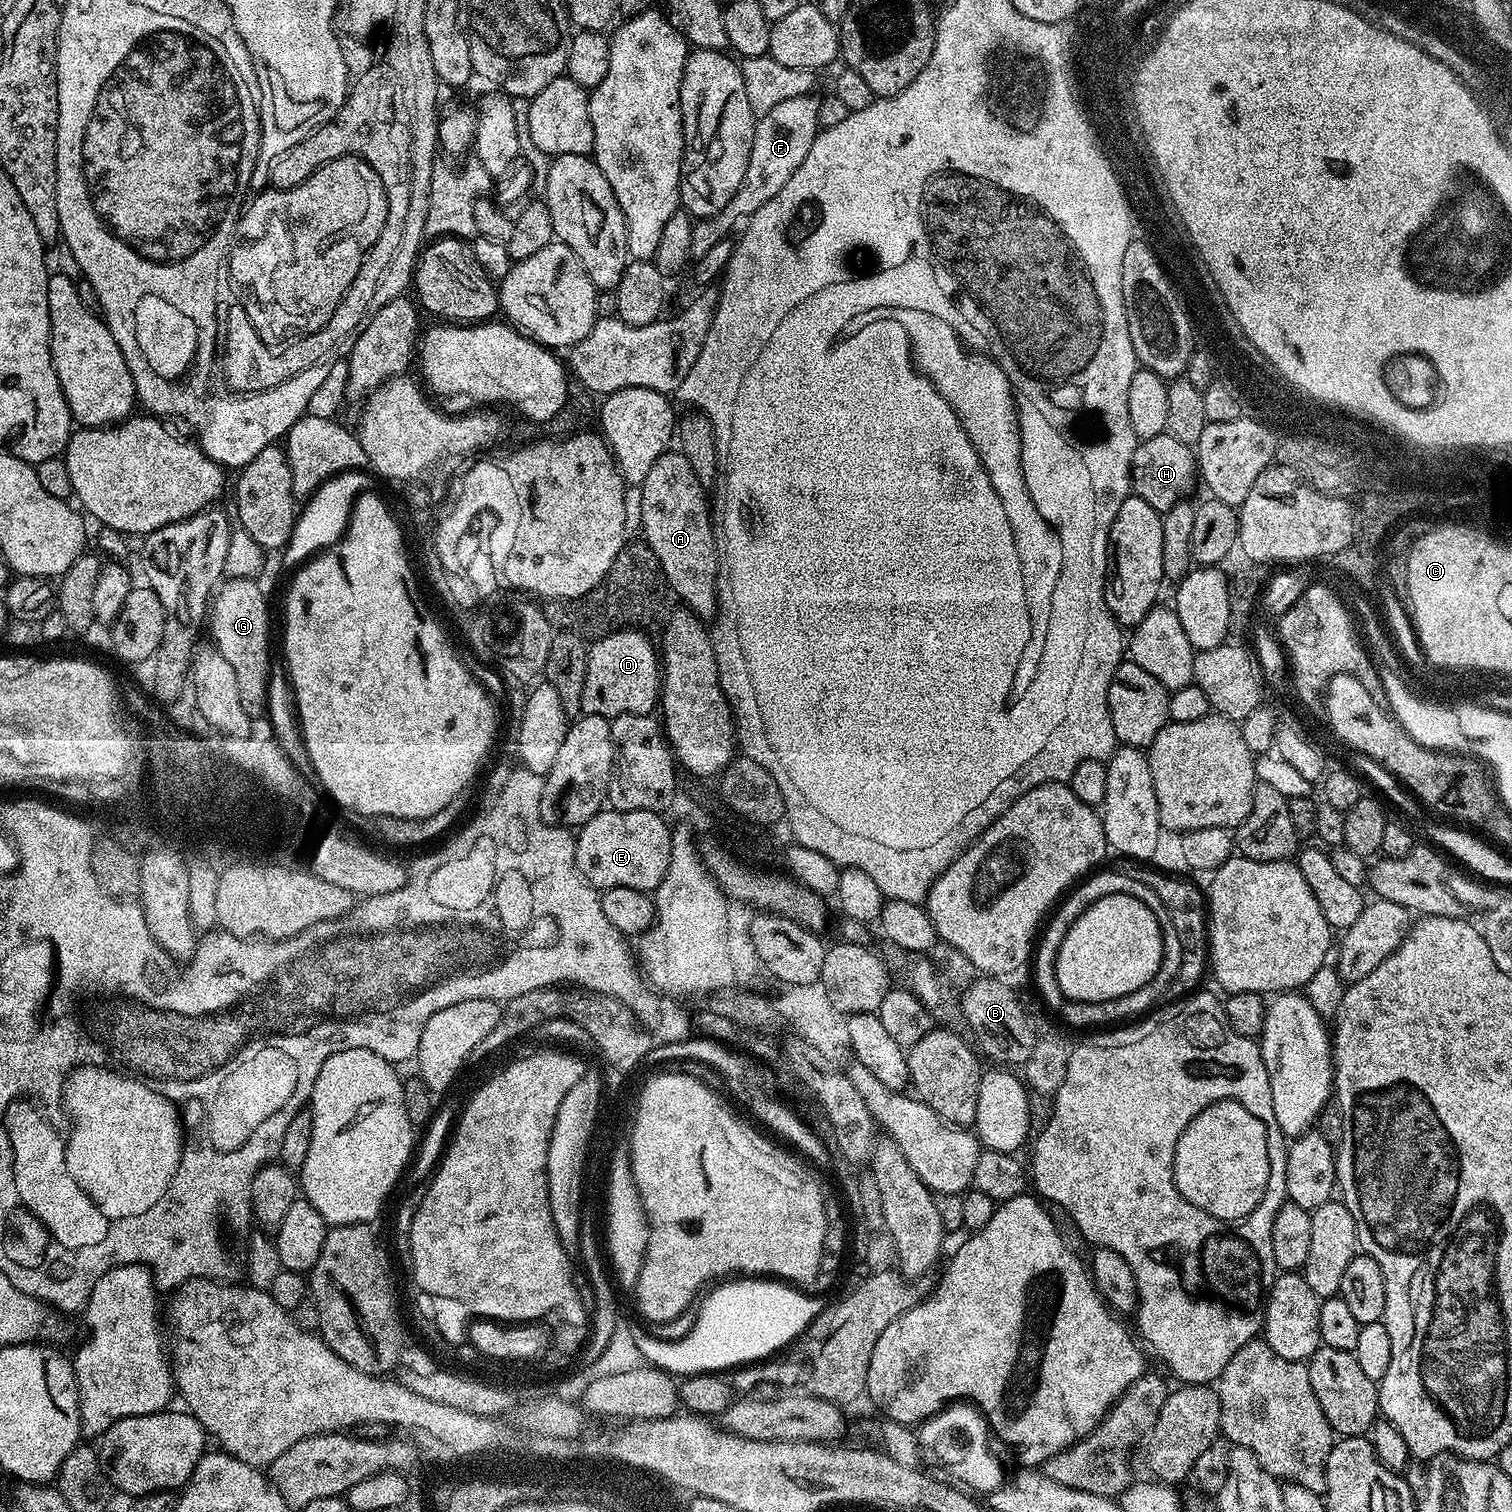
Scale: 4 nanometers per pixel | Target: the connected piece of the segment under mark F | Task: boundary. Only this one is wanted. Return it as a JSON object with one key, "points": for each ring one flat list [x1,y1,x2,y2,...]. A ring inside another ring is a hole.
{"points":[[815,95,799,96,790,98,787,102,782,102,770,110,770,114,759,117,754,130,754,146,750,146,750,162,746,162,746,178,742,178,742,186,722,206,722,210,713,216,706,216,697,219,692,226,692,238,690,240,690,254,693,261,702,258,710,246,714,246,719,240,729,237,732,228,739,229,758,210,790,182,790,177,794,175,794,170,802,166,810,146,814,146,814,138,820,131,818,122,818,106,820,100]]}

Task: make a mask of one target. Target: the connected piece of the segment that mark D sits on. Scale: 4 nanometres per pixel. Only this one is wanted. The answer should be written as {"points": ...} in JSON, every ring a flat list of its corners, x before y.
{"points":[[624,626,619,630,608,630,600,640,591,641,586,662,586,686,582,686,581,713,585,716,607,716,615,718,622,714,655,713,658,708,662,687,662,664,658,659,658,648,643,636,643,631,632,626]]}

